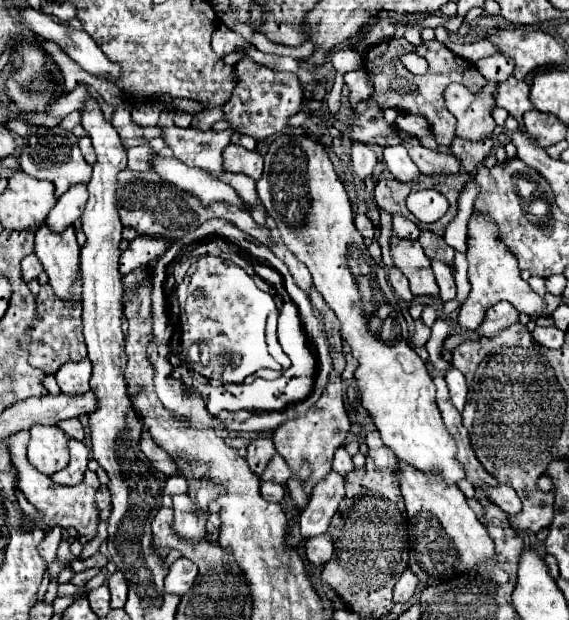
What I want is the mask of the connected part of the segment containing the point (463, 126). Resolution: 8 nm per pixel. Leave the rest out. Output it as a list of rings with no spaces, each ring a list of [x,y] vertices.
[[[486,82],[486,86],[478,92],[472,94],[467,88],[457,83],[450,84],[444,92],[444,100],[446,100],[446,108],[456,116],[458,126],[456,126],[456,134],[460,138],[468,138],[468,140],[480,140],[482,136],[488,136],[494,132],[496,122],[492,118],[492,108],[496,106],[494,102],[494,94],[496,94],[498,84],[496,82]]]

